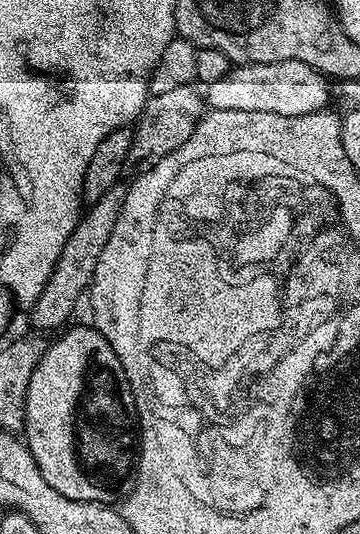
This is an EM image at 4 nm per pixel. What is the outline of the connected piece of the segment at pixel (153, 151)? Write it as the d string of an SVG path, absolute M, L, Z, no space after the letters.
M195 84L177 87L171 91L165 91L162 95L149 96L144 110L134 122L130 155L126 155L124 164L125 174L139 175L150 171L150 167L154 167L154 163L162 163L162 159L166 159L170 151L178 151L178 147L182 147L182 143L186 143L186 139L194 135L194 127L198 127L205 112L205 98Z

